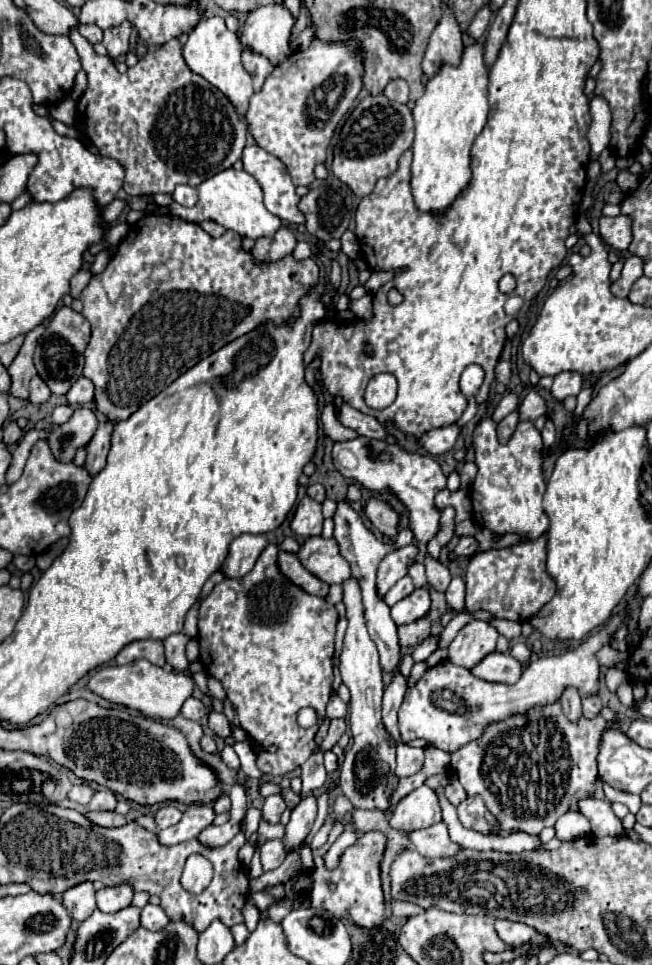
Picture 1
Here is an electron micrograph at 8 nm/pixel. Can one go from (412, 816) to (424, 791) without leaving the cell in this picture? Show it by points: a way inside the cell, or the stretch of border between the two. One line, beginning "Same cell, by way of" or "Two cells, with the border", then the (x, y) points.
Same cell, by way of (418, 804)

